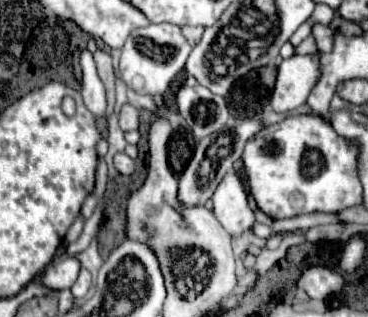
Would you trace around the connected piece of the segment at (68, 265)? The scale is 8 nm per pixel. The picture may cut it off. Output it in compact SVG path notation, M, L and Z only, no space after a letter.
M67 256L61 262L49 264L43 270L43 274L39 274L39 282L49 290L59 292L59 290L71 288L75 284L75 280L79 276L79 270L81 270L79 260L73 258L73 256Z

